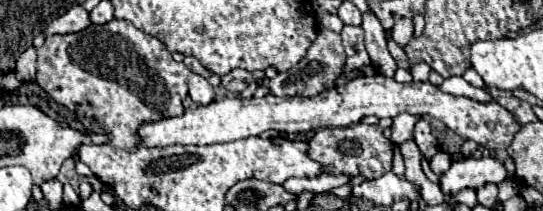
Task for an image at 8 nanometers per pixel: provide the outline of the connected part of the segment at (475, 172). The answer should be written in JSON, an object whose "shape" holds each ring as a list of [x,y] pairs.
{"shape":[[[468,157],[462,161],[454,161],[450,169],[440,175],[440,187],[444,195],[454,195],[460,189],[472,187],[478,189],[484,183],[500,183],[508,177],[504,164],[494,157],[475,159]]]}

